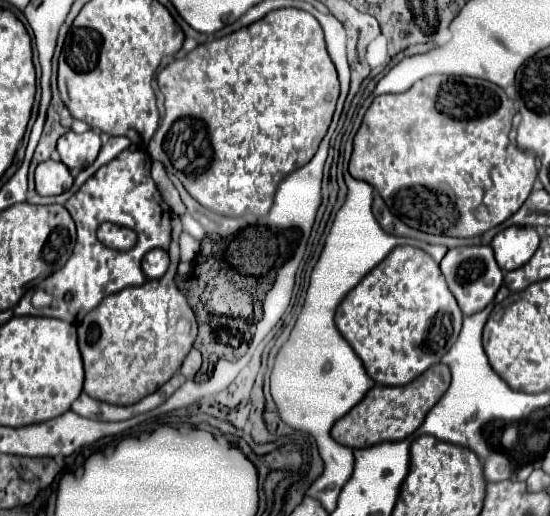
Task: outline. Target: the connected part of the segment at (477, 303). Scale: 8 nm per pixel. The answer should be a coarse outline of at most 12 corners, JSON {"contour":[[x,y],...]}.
{"contour":[[491,245],[455,247],[441,271],[461,311],[485,309],[503,285]]}

